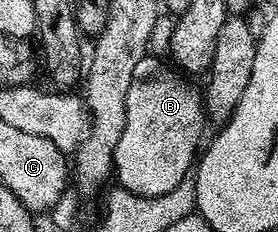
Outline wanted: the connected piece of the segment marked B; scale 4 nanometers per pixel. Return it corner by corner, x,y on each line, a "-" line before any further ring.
145,56
134,68
136,79
130,84
130,92
126,96
126,128
122,132
122,140
118,140
112,161
118,186
140,197
162,196
189,177
202,146
200,137
204,134
204,122
206,123
201,91
196,91
188,83
191,81
177,73
171,65
163,66
158,59
152,57

